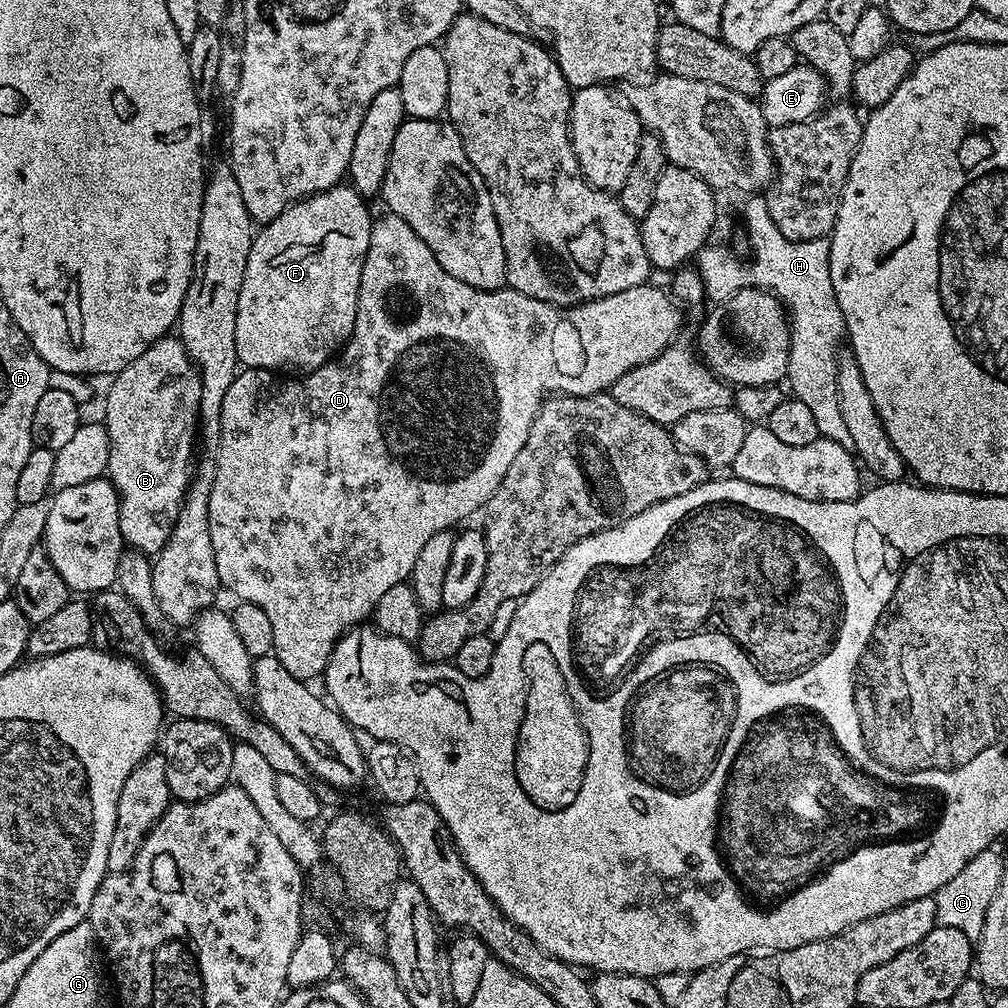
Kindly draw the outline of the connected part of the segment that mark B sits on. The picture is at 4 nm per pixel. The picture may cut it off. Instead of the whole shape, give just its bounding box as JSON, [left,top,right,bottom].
[102,334,202,556]

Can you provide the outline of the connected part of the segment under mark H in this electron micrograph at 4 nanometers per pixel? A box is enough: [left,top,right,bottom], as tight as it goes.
[694,194,854,449]

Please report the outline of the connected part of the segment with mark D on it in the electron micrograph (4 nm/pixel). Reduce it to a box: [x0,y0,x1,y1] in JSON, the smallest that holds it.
[208,214,681,790]

